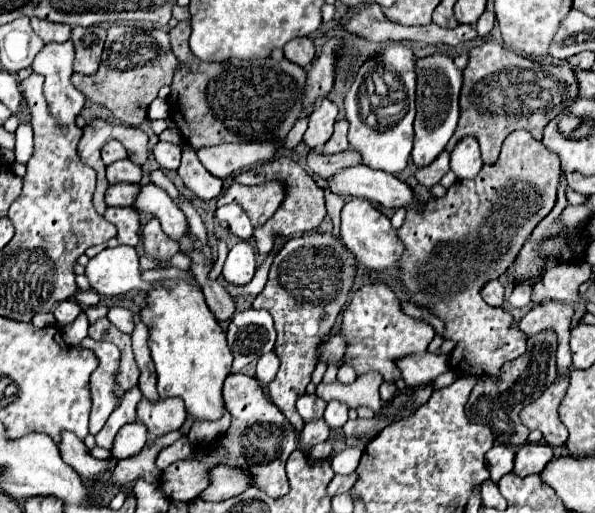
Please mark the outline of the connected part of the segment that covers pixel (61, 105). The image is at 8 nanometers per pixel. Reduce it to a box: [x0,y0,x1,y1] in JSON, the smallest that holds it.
[32,41,86,127]

